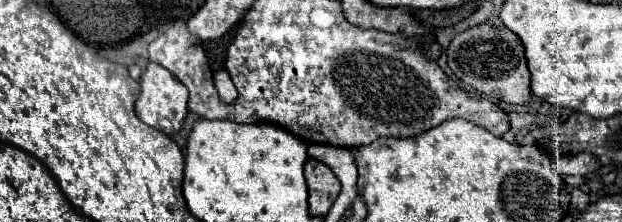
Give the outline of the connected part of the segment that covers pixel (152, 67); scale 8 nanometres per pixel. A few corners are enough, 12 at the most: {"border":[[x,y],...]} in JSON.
{"border":[[149,64],[135,114],[173,136],[187,116],[187,88]]}

